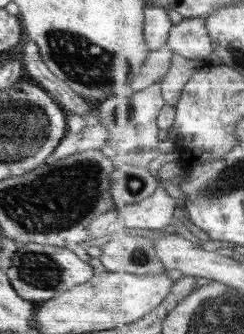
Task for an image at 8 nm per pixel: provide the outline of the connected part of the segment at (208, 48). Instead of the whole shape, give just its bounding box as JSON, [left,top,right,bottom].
[168,17,217,61]

